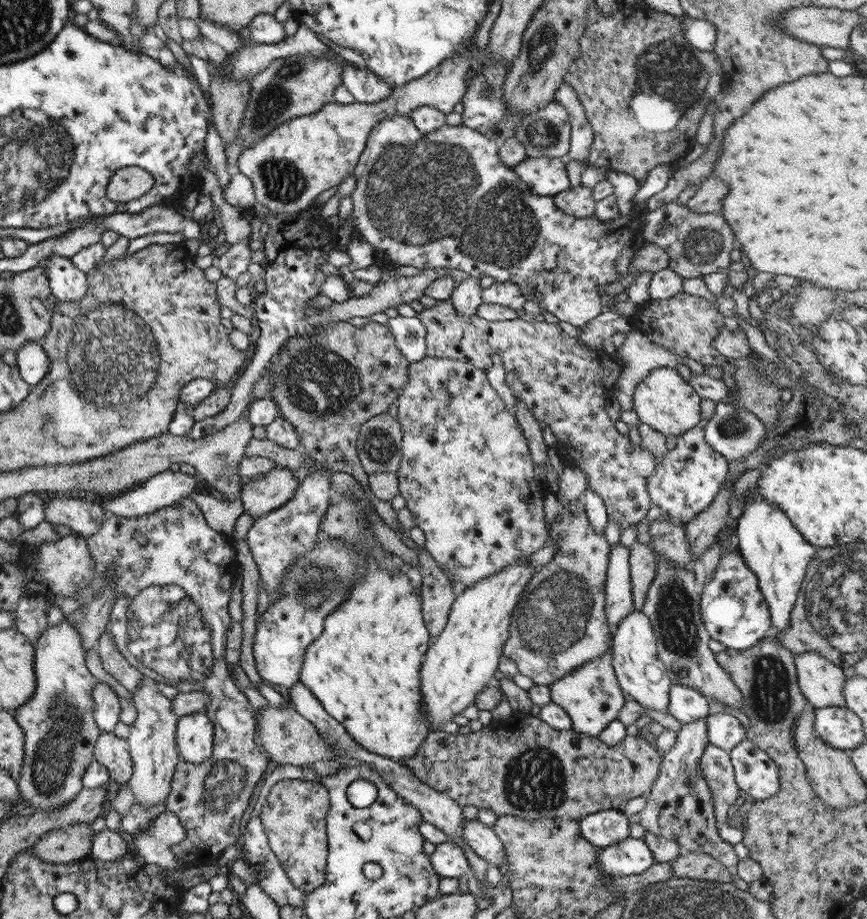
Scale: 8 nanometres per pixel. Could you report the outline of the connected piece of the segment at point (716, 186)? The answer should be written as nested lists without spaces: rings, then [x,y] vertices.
[[[709,175],[709,178],[700,182],[695,194],[685,205],[695,213],[719,212],[725,194],[727,194],[727,184],[723,184],[717,176]]]

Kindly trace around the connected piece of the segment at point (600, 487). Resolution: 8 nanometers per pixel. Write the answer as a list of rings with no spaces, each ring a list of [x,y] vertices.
[[[445,299],[444,301],[437,301],[437,303],[431,308],[423,308],[421,313],[416,313],[416,317],[419,318],[419,322],[423,324],[423,329],[425,330],[425,352],[424,357],[430,358],[447,358],[448,360],[457,360],[458,362],[463,362],[464,364],[469,364],[472,368],[478,369],[479,371],[485,371],[489,367],[492,366],[491,356],[495,354],[495,356],[499,356],[501,358],[501,364],[503,365],[503,370],[505,371],[505,384],[511,390],[511,395],[517,398],[526,408],[527,411],[535,418],[537,422],[543,422],[543,424],[547,424],[553,436],[556,438],[556,448],[561,452],[561,456],[564,460],[568,462],[568,465],[571,467],[578,468],[581,473],[585,474],[585,478],[587,478],[587,487],[589,490],[592,490],[599,496],[601,500],[603,500],[603,506],[605,506],[607,520],[613,520],[617,526],[619,526],[619,530],[625,530],[627,526],[631,526],[631,524],[637,524],[641,519],[645,517],[647,510],[650,508],[650,500],[649,493],[647,493],[646,485],[647,478],[654,472],[655,467],[655,457],[653,457],[653,453],[647,449],[643,449],[639,444],[633,444],[629,441],[629,437],[625,435],[621,435],[613,425],[613,421],[609,419],[605,411],[605,400],[611,398],[613,394],[613,390],[609,390],[609,388],[613,388],[615,384],[612,384],[611,381],[603,381],[603,366],[601,366],[601,362],[599,362],[599,358],[603,358],[603,354],[599,354],[594,349],[588,348],[584,346],[577,338],[571,338],[568,336],[559,326],[556,324],[550,324],[545,321],[537,322],[537,321],[525,321],[519,318],[515,318],[513,320],[506,321],[495,321],[489,322],[477,315],[471,315],[469,317],[463,317],[459,315],[457,309],[453,307],[453,303],[449,299]]]

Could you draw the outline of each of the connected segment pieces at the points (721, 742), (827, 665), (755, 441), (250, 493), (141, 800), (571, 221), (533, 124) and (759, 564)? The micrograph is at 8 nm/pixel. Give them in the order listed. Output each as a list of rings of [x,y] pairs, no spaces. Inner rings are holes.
[[[727,713],[707,714],[705,724],[707,742],[717,748],[728,751],[745,738],[741,723]]]
[[[817,652],[793,654],[793,664],[799,690],[808,705],[813,709],[844,706],[841,688],[845,684],[846,670]]]
[[[719,402],[715,406],[713,417],[703,427],[703,438],[715,452],[724,456],[727,461],[733,461],[741,459],[761,445],[761,441],[765,439],[765,426],[746,409],[739,409],[732,403]]]
[[[277,467],[269,470],[261,480],[245,481],[239,491],[243,512],[257,518],[283,506],[297,490],[294,471]]]
[[[150,679],[142,680],[139,688],[132,694],[132,701],[136,717],[130,724],[129,735],[126,738],[132,760],[132,775],[128,785],[134,802],[143,809],[149,809],[167,798],[174,767],[180,760],[175,750],[175,723],[178,717],[171,712],[171,700],[165,696],[164,689],[157,690],[155,683]]]
[[[391,115],[381,119],[372,129],[367,137],[363,151],[357,159],[357,164],[351,172],[355,176],[355,189],[348,195],[351,198],[353,222],[355,222],[355,233],[372,246],[375,256],[397,264],[398,266],[413,266],[413,268],[441,268],[449,267],[451,270],[462,270],[471,277],[491,276],[494,282],[513,282],[519,285],[519,291],[523,293],[525,300],[536,298],[539,308],[544,308],[547,312],[556,316],[561,322],[568,322],[576,329],[582,329],[589,320],[593,320],[597,314],[603,311],[602,298],[598,294],[598,286],[613,282],[618,273],[615,270],[616,257],[620,254],[625,244],[633,240],[631,237],[631,226],[633,225],[633,234],[639,238],[641,219],[633,213],[631,216],[633,202],[631,196],[639,190],[640,181],[632,176],[619,171],[609,169],[604,174],[604,179],[611,183],[613,194],[615,194],[616,205],[618,208],[618,217],[612,218],[609,222],[601,222],[595,217],[595,214],[587,218],[577,218],[563,213],[553,203],[552,196],[539,196],[533,194],[529,187],[509,168],[499,161],[498,148],[493,140],[481,135],[465,126],[448,126],[443,124],[439,129],[432,132],[420,132],[411,120],[410,115]]]
[[[555,100],[521,118],[514,133],[523,142],[525,156],[565,158],[569,151],[569,114]]]
[[[757,490],[749,492],[743,502],[743,512],[733,530],[735,542],[743,561],[757,577],[757,584],[767,604],[771,622],[768,638],[774,639],[779,632],[787,630],[787,622],[799,597],[798,591],[805,577],[807,564],[817,548],[801,537],[787,516],[775,504],[763,500],[763,496],[759,496]]]

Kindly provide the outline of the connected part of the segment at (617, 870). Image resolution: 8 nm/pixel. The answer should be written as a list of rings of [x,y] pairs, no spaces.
[[[628,837],[598,851],[597,864],[602,874],[615,878],[640,874],[653,863],[652,853],[641,839]]]

